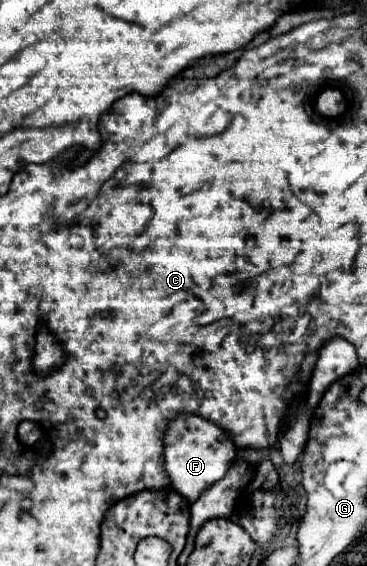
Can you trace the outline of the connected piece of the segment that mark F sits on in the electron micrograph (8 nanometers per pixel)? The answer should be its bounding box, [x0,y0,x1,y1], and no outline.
[164,413,236,503]

